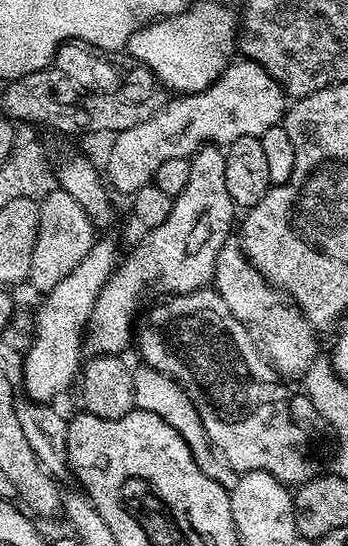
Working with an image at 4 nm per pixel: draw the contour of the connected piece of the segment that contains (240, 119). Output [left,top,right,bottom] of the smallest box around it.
[104,58,288,193]

